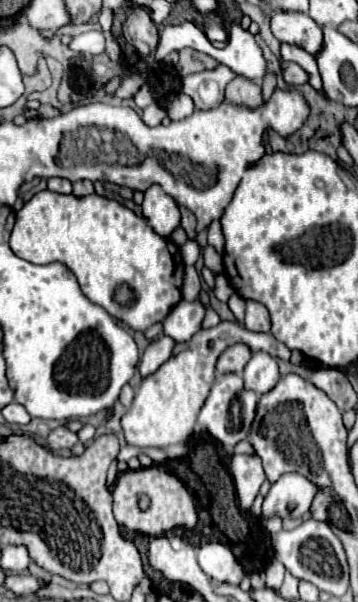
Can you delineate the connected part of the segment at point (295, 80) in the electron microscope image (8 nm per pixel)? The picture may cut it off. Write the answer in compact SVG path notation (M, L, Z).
M283 62L281 70L283 70L285 82L291 84L291 86L301 86L301 84L309 82L309 74L295 62Z

